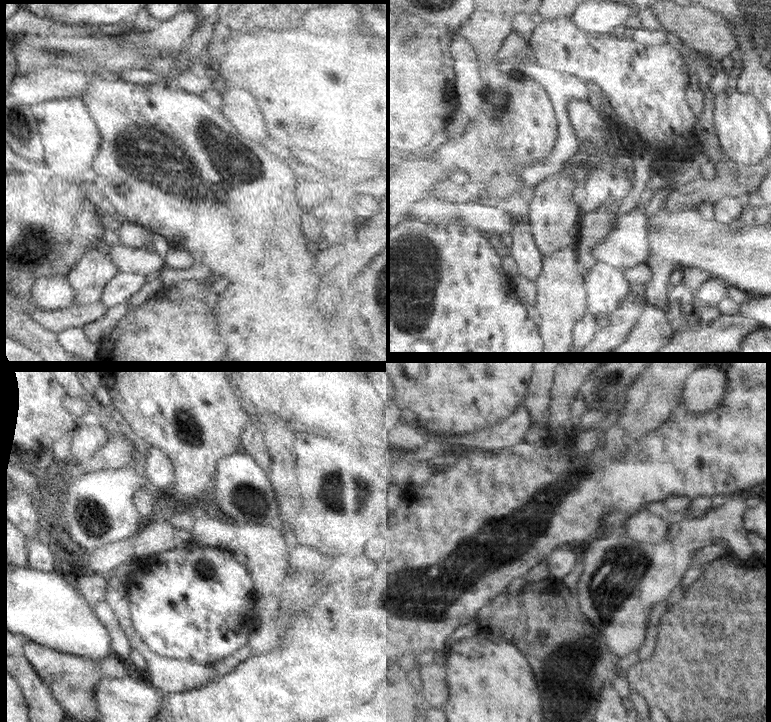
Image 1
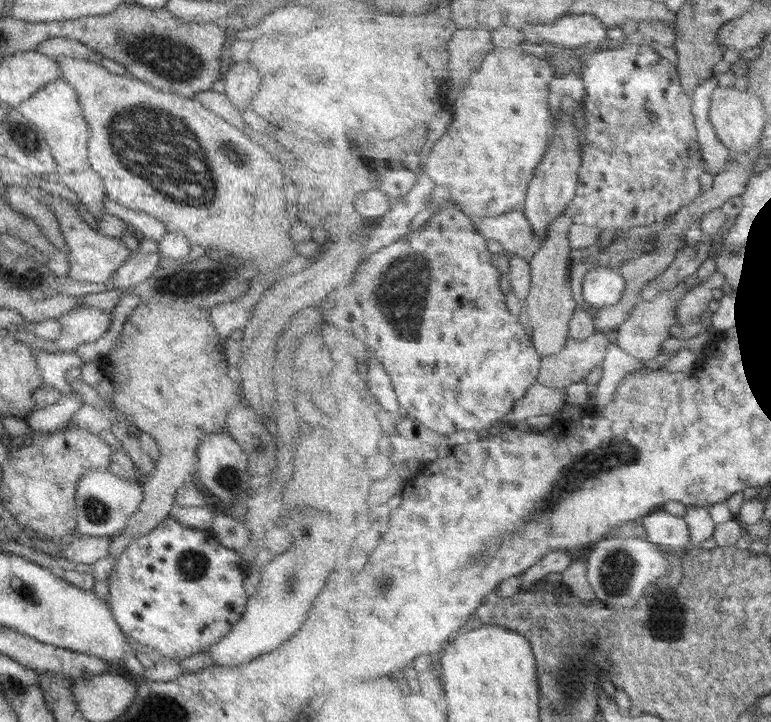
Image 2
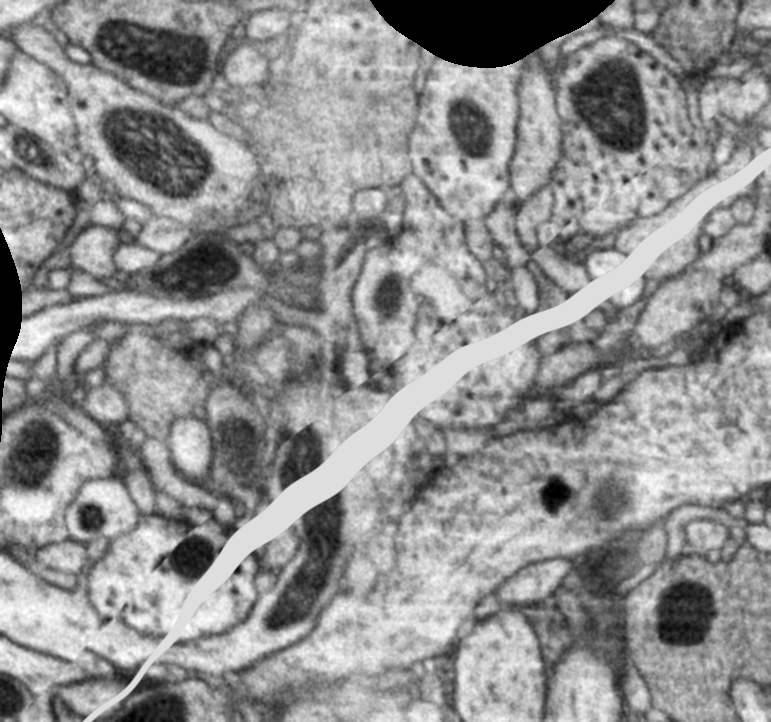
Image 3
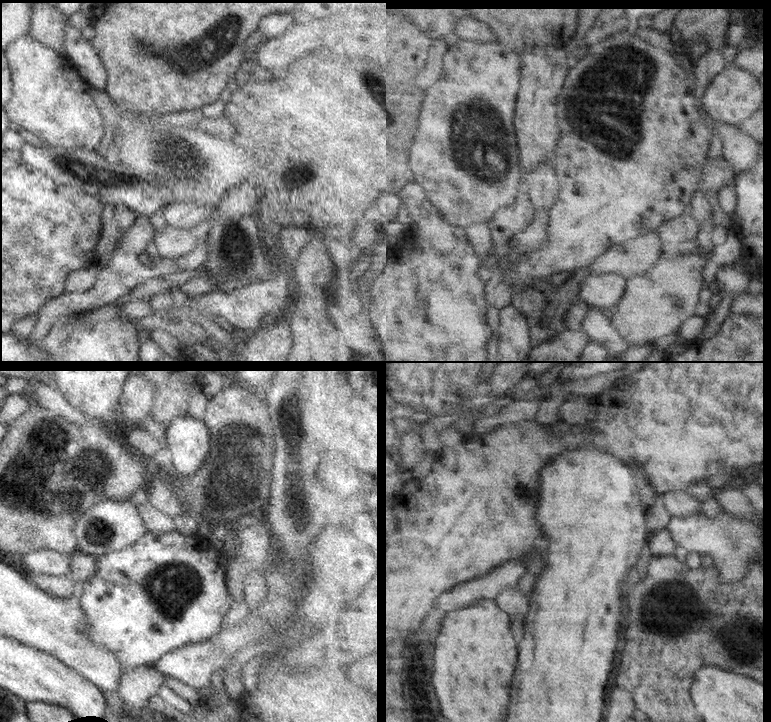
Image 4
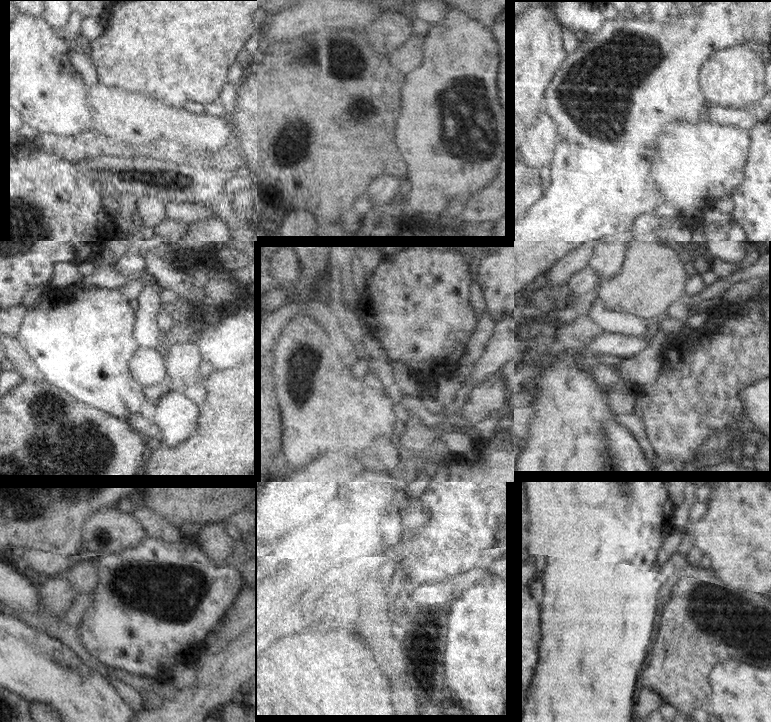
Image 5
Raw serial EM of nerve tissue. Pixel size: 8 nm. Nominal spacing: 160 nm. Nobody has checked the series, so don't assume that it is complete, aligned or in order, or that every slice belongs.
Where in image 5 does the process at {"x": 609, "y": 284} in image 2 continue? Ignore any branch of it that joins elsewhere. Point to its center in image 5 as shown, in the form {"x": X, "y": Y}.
{"x": 609, "y": 258}

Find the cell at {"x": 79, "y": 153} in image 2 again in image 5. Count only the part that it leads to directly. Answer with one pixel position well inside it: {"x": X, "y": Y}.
{"x": 51, "y": 98}

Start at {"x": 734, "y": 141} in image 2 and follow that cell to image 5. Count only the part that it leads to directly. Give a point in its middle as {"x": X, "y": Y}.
{"x": 736, "y": 76}

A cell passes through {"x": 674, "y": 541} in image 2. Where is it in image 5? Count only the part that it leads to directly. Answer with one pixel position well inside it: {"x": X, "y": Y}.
{"x": 756, "y": 533}

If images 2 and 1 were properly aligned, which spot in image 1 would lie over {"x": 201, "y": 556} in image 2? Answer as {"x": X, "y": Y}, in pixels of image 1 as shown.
{"x": 208, "y": 566}

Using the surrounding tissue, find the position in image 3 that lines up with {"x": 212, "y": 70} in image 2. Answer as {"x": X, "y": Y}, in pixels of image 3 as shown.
{"x": 198, "y": 70}

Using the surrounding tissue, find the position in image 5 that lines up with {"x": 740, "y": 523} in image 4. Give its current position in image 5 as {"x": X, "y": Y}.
{"x": 747, "y": 521}

